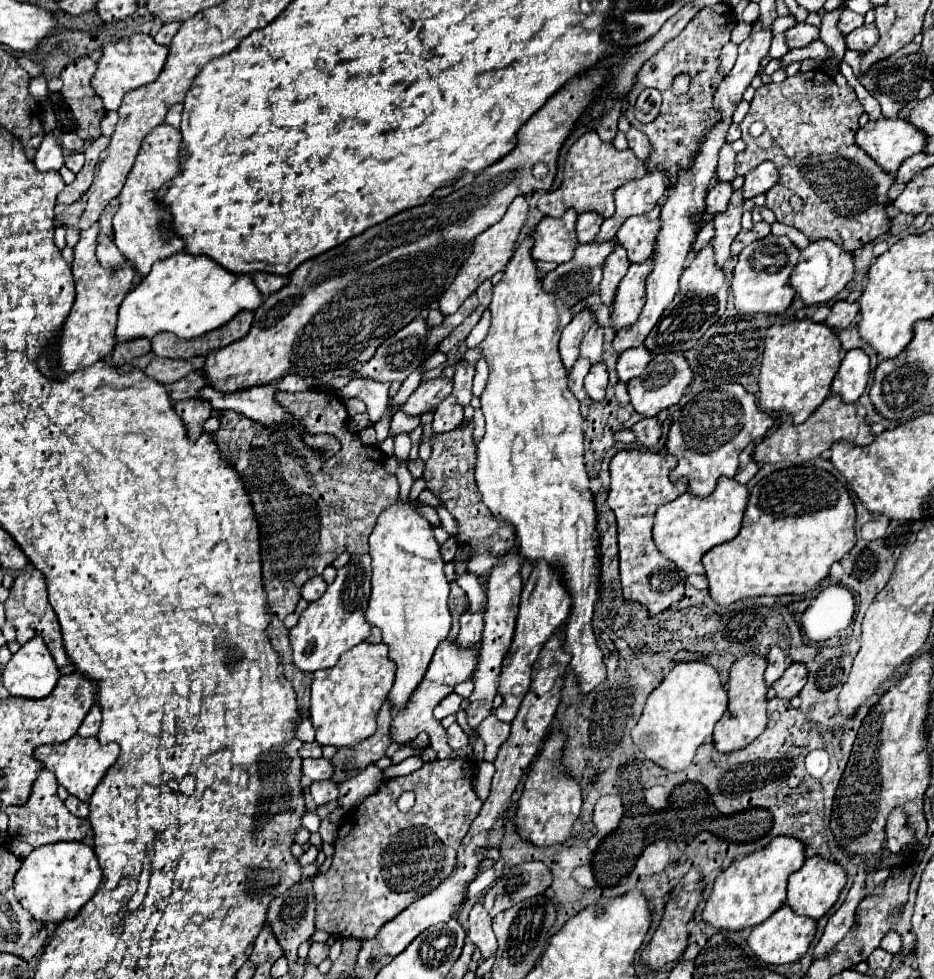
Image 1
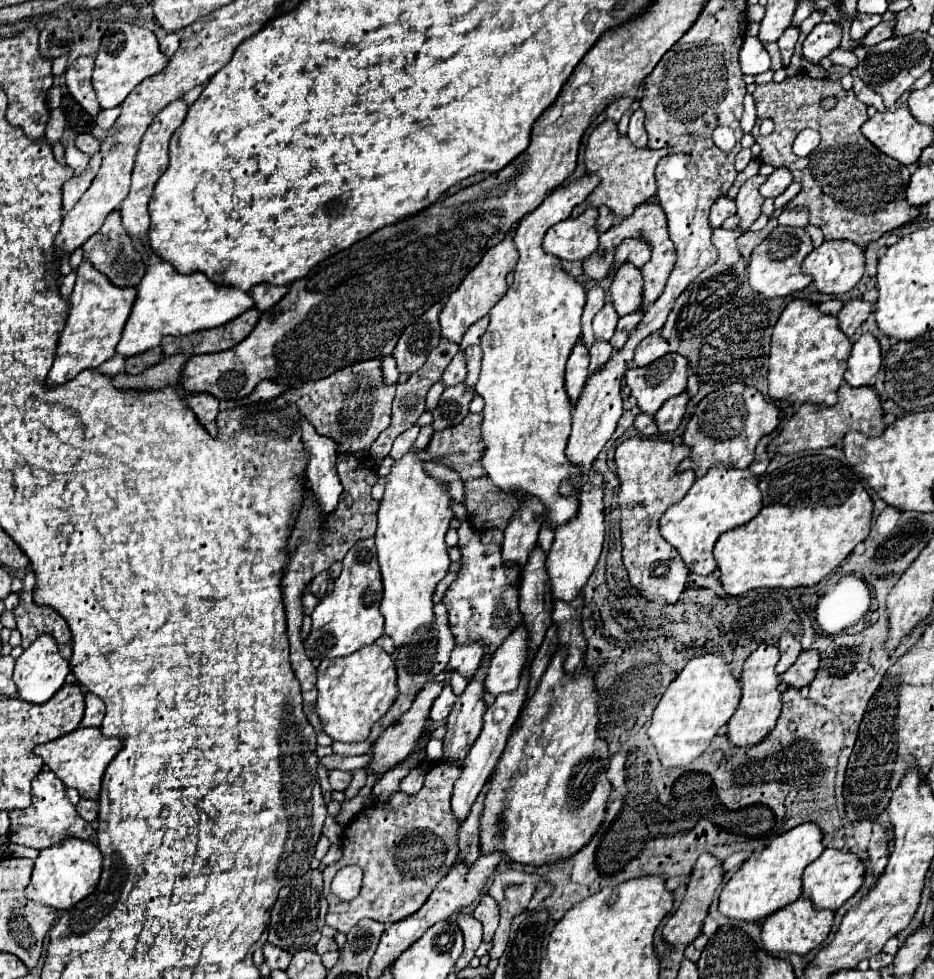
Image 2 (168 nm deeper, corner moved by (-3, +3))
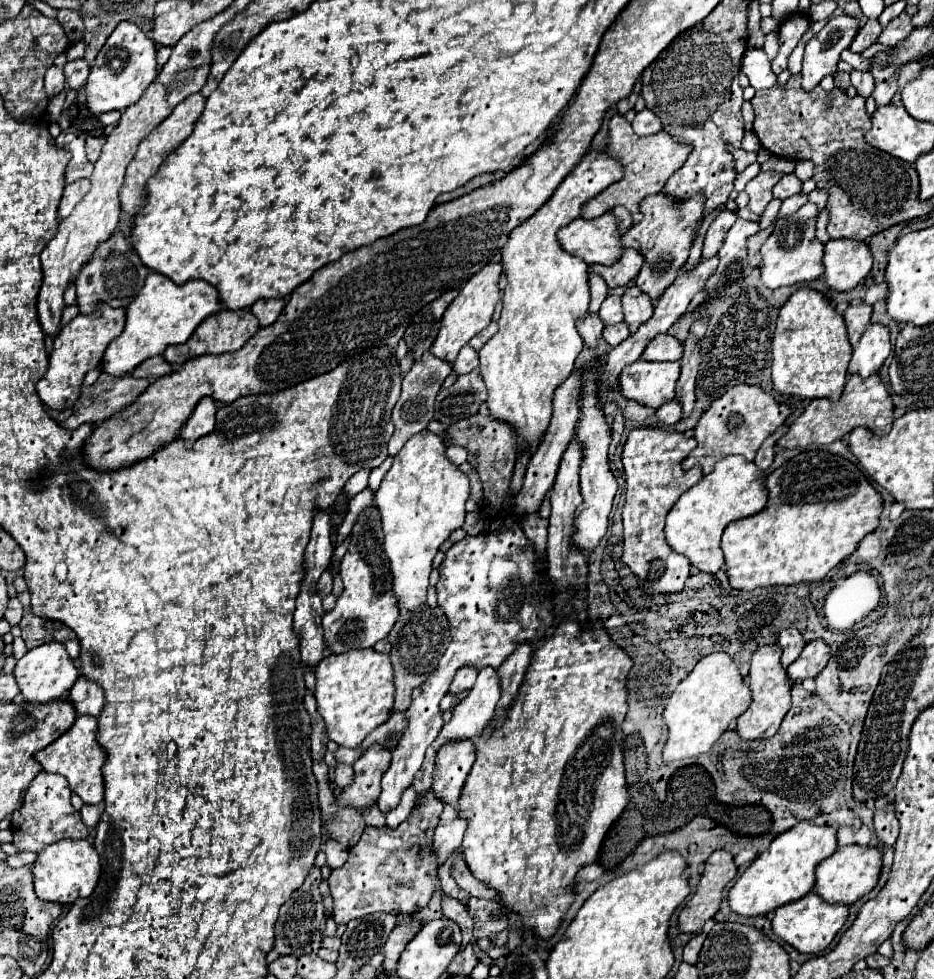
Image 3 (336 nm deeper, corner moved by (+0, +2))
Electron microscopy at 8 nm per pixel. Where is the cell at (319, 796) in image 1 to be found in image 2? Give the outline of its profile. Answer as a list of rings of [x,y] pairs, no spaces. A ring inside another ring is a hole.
[[[330,771],[330,785],[334,791],[344,791],[348,785],[350,785],[350,779],[352,775],[346,773],[346,771]]]

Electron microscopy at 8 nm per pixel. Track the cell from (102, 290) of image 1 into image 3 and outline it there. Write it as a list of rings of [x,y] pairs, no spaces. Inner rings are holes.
[[[99,308],[99,312],[91,316],[79,314],[69,326],[65,326],[55,338],[55,346],[51,352],[53,358],[49,358],[49,370],[37,382],[37,394],[41,402],[53,410],[73,408],[81,394],[85,374],[93,368],[99,368],[99,360],[103,358],[107,344],[123,332],[123,326],[125,326],[123,308]]]

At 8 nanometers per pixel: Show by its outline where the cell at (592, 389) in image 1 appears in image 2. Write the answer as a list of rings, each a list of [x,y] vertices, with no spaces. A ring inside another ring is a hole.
[[[596,341],[592,347],[590,347],[590,373],[596,373],[600,371],[612,357],[614,349],[610,343],[602,343],[602,341]]]

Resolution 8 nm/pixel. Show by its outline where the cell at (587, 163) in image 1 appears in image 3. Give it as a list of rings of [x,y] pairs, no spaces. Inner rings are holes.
[[[613,116],[611,122],[609,122],[609,142],[607,142],[607,152],[621,158],[623,166],[625,166],[625,176],[623,180],[619,180],[617,184],[609,186],[603,194],[599,194],[597,198],[589,200],[585,206],[583,206],[583,218],[599,218],[603,216],[605,212],[609,212],[613,206],[621,204],[625,206],[631,214],[633,214],[633,220],[639,222],[643,218],[641,210],[639,210],[639,202],[649,196],[649,194],[655,194],[659,190],[663,190],[665,182],[671,178],[673,172],[677,172],[687,156],[691,154],[693,146],[691,144],[679,144],[671,138],[671,134],[667,134],[665,130],[657,132],[657,134],[651,134],[651,136],[637,136],[631,128],[631,124],[621,116]]]

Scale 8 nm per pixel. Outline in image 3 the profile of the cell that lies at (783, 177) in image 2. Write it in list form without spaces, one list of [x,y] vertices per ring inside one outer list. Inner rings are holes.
[[[785,174],[779,184],[773,188],[773,198],[779,198],[779,200],[785,200],[789,196],[795,196],[801,192],[801,186],[803,182],[795,176],[795,174]]]

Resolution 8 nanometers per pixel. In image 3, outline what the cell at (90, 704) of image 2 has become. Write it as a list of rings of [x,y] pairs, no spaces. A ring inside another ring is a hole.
[[[79,676],[71,690],[71,700],[77,710],[77,714],[89,714],[89,716],[99,716],[103,710],[103,688],[95,684],[93,680],[87,680],[85,676]]]

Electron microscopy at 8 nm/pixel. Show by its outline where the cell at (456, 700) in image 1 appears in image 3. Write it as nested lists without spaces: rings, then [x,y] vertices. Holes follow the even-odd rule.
[[[511,524],[503,532],[465,536],[445,552],[445,560],[439,566],[437,598],[449,620],[451,642],[435,672],[413,692],[413,702],[407,710],[409,726],[393,752],[391,768],[383,774],[383,792],[377,802],[383,814],[399,804],[423,764],[427,746],[441,732],[439,702],[447,694],[455,672],[463,666],[473,666],[477,672],[485,666],[497,670],[519,644],[537,644],[541,640],[539,630],[553,626],[555,588],[547,576],[547,560],[539,558],[531,546],[519,524]]]

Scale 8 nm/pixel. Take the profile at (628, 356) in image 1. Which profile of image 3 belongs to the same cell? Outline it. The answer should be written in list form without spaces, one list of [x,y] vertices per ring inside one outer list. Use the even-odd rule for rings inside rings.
[[[659,334],[643,352],[643,360],[651,362],[677,362],[683,356],[683,344],[669,334]]]

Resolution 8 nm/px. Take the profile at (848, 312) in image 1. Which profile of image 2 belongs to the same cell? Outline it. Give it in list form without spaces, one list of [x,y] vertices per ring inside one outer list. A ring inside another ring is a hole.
[[[854,299],[854,301],[846,301],[844,307],[838,313],[838,321],[840,321],[840,329],[852,337],[860,325],[866,321],[866,317],[872,311],[872,303],[862,301],[862,299]]]

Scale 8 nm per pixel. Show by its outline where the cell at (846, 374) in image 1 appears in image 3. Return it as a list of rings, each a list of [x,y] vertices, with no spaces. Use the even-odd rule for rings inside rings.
[[[871,324],[853,352],[853,358],[849,362],[849,374],[859,374],[861,378],[867,378],[879,372],[889,354],[891,354],[889,328],[883,324]]]

